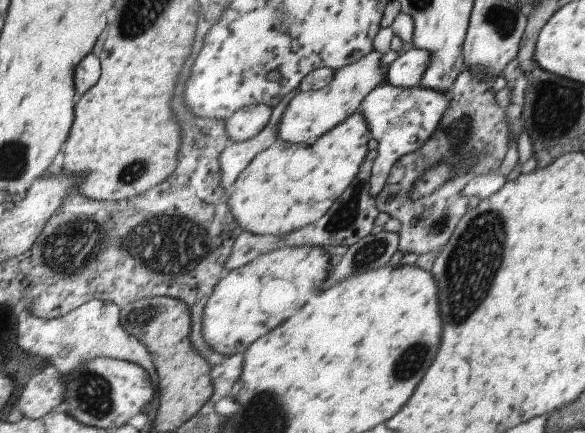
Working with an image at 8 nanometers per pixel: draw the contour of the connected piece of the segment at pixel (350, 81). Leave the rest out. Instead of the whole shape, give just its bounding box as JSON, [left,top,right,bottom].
[278,49,387,144]

